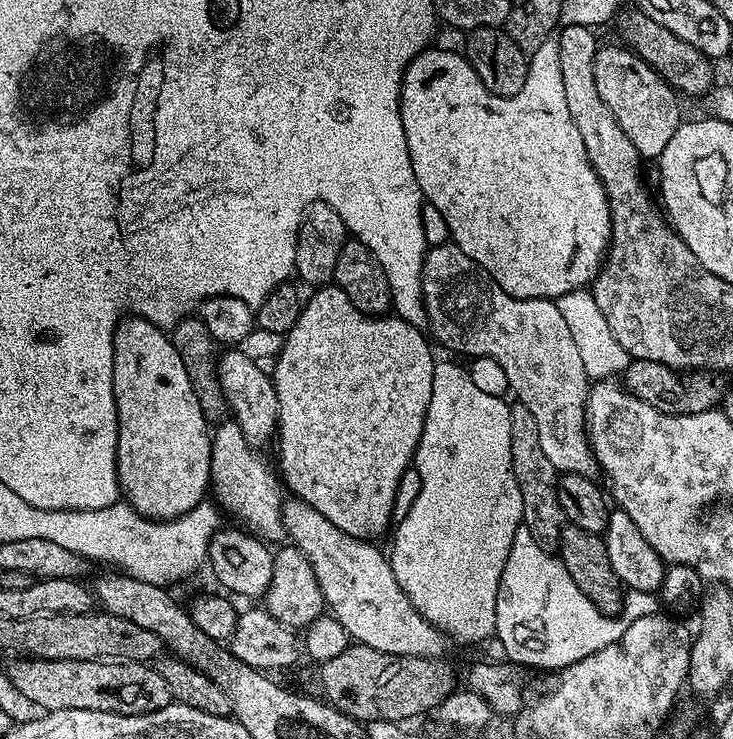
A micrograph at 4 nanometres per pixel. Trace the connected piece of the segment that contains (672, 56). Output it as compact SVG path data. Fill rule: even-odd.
M621 11L615 17L614 25L616 24L621 36L619 39L637 56L641 56L652 69L660 73L679 93L706 91L712 84L713 61L698 50L694 50L690 42L682 42L678 34L670 34L666 26L658 26L658 22L654 22L654 18L650 18L645 12L631 11Z

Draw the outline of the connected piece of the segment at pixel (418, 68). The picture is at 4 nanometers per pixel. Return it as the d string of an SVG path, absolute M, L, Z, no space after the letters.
M550 38L546 42L542 42L542 46L538 46L536 52L531 53L528 62L528 73L526 74L526 82L522 86L522 90L518 90L518 94L513 96L496 96L493 92L487 92L482 86L482 82L478 78L478 74L474 74L474 66L470 66L468 57L459 51L451 52L448 48L436 48L437 46L429 46L424 51L419 52L413 60L408 63L408 69L404 72L404 77L400 83L400 113L402 114L402 130L406 130L406 146L410 150L410 162L414 166L414 178L420 187L421 197L429 205L430 203L436 207L438 215L444 219L444 224L448 227L451 243L457 244L462 250L462 254L466 254L474 262L478 262L478 266L482 266L482 270L486 270L486 274L490 274L490 278L494 278L494 282L498 282L498 286L502 286L502 290L506 290L506 294L510 294L514 298L522 298L523 300L556 300L562 294L571 294L579 288L587 289L592 281L596 279L596 275L600 273L600 265L604 263L604 258L608 250L608 243L612 240L612 223L610 222L610 206L608 205L608 195L602 186L602 182L598 178L598 174L594 170L594 166L590 162L590 158L586 154L586 145L582 143L582 134L578 134L578 126L574 126L574 118L570 118L570 109L566 106L566 90L562 87L562 62L558 62L559 43L555 39Z

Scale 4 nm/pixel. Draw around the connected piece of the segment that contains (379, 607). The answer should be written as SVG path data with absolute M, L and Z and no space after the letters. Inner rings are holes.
M288 498L283 501L280 518L284 521L285 534L291 547L297 548L310 562L314 570L314 578L318 578L318 586L322 586L322 594L327 611L348 631L349 637L357 644L365 644L374 650L382 650L389 658L394 656L438 656L443 657L444 633L438 631L428 619L410 602L410 598L398 586L398 578L394 578L391 559L375 548L375 543L359 540L356 536L346 534L330 522L330 518L322 518L318 510L305 500Z

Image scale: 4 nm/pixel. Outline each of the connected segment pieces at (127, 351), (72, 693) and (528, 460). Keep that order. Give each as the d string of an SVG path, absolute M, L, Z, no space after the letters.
M128 314L116 326L114 334L114 402L118 414L118 446L116 447L116 473L120 479L120 490L123 499L131 504L133 512L142 514L147 520L174 520L196 508L205 499L211 481L211 446L210 425L202 414L202 406L198 406L198 398L194 394L194 386L190 386L190 378L186 375L186 366L182 358L178 358L178 350L174 350L171 335L157 324L135 314Z
M24 658L7 667L16 690L48 712L94 709L99 712L137 716L164 709L172 702L169 687L153 665L143 661L38 660Z
M519 402L513 403L510 407L510 458L514 478L522 494L524 524L537 544L544 545L548 550L555 549L560 538L560 531L566 523L564 511L558 502L556 489L558 473L554 466L550 466L550 461L546 459L546 454L542 450L534 417L530 414L530 410L526 410L526 406L522 406Z

